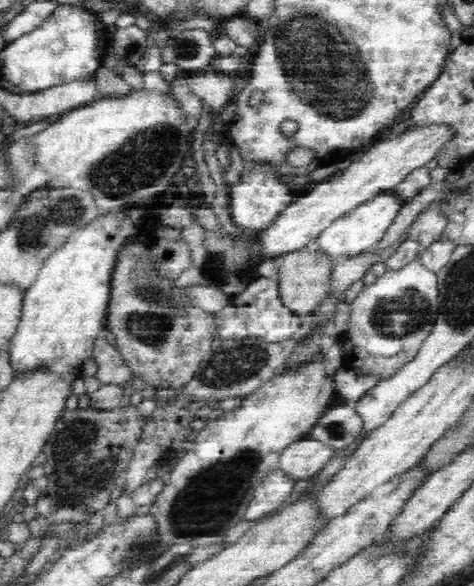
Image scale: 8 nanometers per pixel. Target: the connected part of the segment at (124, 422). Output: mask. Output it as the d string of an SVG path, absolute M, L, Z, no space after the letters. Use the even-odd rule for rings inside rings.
M68 401L59 408L57 419L53 431L49 432L47 440L43 442L47 486L45 494L38 498L34 506L35 509L41 508L42 512L50 508L54 520L80 520L107 504L109 493L114 487L112 480L126 472L136 444L143 438L149 418L141 415L133 405L119 404L111 410L105 410L91 404L88 408L79 408ZM86 452L91 452L93 458L85 459Z

